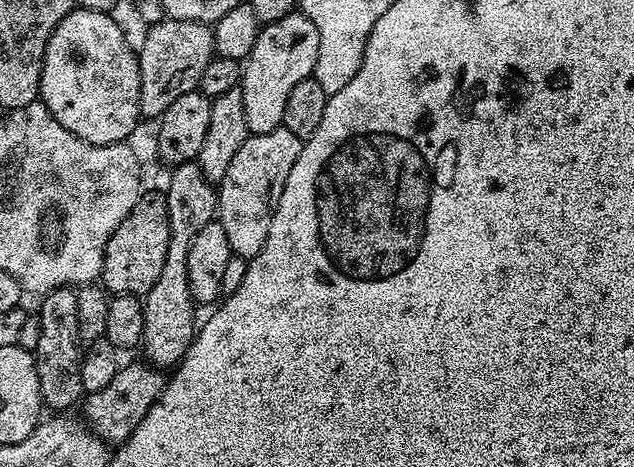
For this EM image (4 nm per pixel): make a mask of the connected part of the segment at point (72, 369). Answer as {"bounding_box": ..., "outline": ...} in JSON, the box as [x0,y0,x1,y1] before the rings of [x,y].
{"bounding_box":[32,288,84,411],"outline":[[[73,288],[53,289],[51,293],[41,298],[42,310],[37,314],[40,319],[40,343],[36,343],[36,347],[32,350],[36,375],[40,379],[43,402],[49,408],[51,405],[54,411],[73,410],[70,408],[74,404],[77,406],[84,397],[84,390],[80,383],[84,345],[78,336],[77,298],[77,292]]]}

